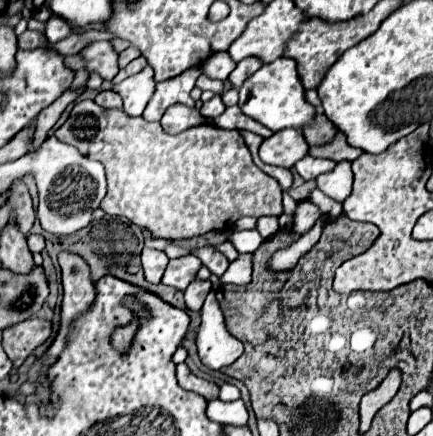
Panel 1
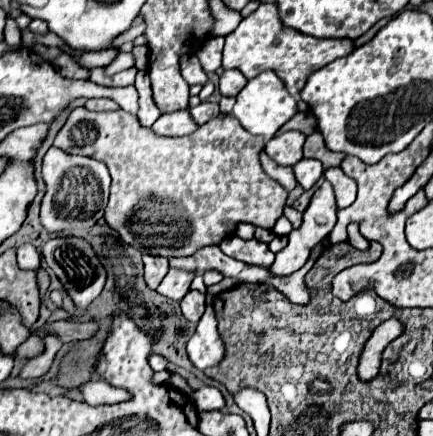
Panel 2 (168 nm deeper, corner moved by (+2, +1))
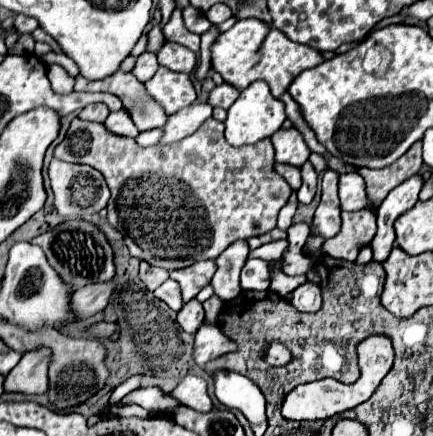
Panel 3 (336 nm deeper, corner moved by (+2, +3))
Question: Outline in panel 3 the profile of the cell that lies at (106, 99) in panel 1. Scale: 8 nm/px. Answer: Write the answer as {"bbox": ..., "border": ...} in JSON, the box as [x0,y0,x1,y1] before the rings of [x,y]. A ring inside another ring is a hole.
{"bbox":[78,103,108,123],"border":[[[92,103],[88,107],[84,107],[78,117],[80,119],[86,119],[86,121],[98,121],[98,123],[104,123],[104,119],[108,117],[108,107],[104,107],[104,103]]]}

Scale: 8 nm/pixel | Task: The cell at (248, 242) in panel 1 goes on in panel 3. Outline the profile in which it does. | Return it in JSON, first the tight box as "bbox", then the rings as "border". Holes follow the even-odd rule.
{"bbox":[240,259,270,291],"border":[[[248,259],[246,265],[242,267],[242,279],[240,279],[242,289],[256,289],[256,291],[266,291],[270,287],[270,277],[268,277],[268,263],[262,259]]]}

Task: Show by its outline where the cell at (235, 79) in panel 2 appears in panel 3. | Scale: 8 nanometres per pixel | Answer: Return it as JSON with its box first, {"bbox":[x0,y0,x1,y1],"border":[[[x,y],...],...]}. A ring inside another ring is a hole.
{"bbox":[208,81,240,109],"border":[[[224,81],[222,85],[218,85],[218,87],[212,89],[212,93],[208,97],[208,103],[212,107],[224,107],[224,109],[228,109],[236,101],[238,95],[240,95],[240,89],[236,89],[234,85],[230,85],[230,83]]]}

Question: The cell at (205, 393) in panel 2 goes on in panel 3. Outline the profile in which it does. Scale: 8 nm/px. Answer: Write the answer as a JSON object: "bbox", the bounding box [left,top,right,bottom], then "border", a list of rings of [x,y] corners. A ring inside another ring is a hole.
{"bbox":[172,375,214,411],"border":[[[186,375],[180,385],[172,391],[172,395],[186,407],[192,407],[196,411],[212,411],[214,403],[208,397],[206,381],[196,375]]]}

